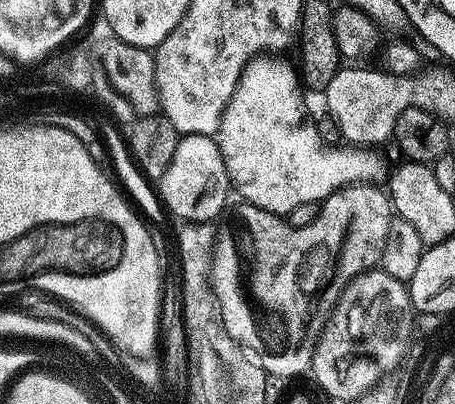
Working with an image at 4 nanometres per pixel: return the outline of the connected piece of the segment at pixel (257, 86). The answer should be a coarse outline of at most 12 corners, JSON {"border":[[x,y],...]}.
{"border":[[250,60],[215,138],[232,190],[287,217],[380,150],[325,148],[298,72]]}

